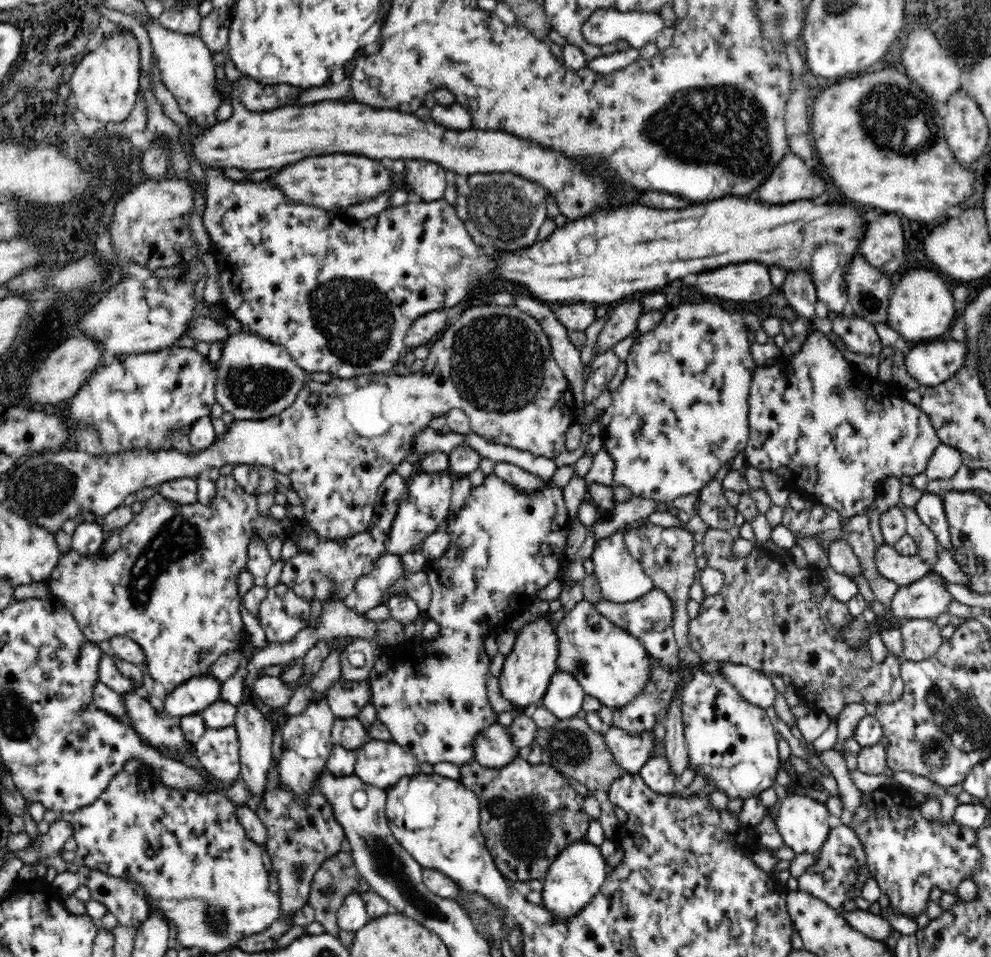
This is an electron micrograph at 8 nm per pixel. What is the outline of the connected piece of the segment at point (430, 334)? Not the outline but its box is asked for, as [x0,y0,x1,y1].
[405,309,448,351]

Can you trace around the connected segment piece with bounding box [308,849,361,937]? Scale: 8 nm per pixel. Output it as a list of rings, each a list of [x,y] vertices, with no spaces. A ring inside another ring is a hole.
[[[345,849],[327,859],[314,874],[308,902],[314,909],[316,921],[324,926],[326,933],[338,937],[337,910],[346,896],[358,893],[360,877],[351,853]]]

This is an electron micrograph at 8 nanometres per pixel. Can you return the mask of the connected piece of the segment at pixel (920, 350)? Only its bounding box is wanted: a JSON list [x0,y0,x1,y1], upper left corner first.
[904,342,965,386]

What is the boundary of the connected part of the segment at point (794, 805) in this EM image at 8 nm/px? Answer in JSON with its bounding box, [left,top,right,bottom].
[775,795,830,854]

